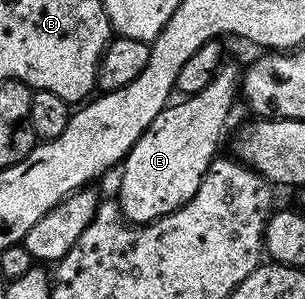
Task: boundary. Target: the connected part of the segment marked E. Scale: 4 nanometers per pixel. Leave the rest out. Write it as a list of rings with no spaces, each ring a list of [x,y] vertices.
[[[231,61],[225,62],[221,66],[220,70],[217,71],[214,78],[203,87],[200,92],[196,95],[190,95],[181,98],[179,101],[181,103],[176,103],[177,101],[169,102],[167,107],[162,109],[162,113],[158,113],[158,117],[154,117],[154,121],[148,126],[148,132],[141,137],[139,141],[134,144],[130,149],[130,153],[125,157],[122,164],[122,170],[124,172],[120,175],[120,196],[118,196],[118,202],[120,205],[120,213],[128,220],[129,223],[133,225],[143,225],[146,223],[151,223],[153,219],[161,219],[166,217],[170,213],[174,213],[182,205],[186,205],[186,201],[190,201],[194,197],[194,193],[198,193],[198,185],[200,180],[204,178],[205,173],[208,171],[209,165],[212,164],[212,160],[217,158],[218,152],[216,151],[220,147],[220,138],[224,135],[224,122],[228,119],[228,114],[232,111],[232,102],[238,99],[238,71],[236,75],[236,67]]]

